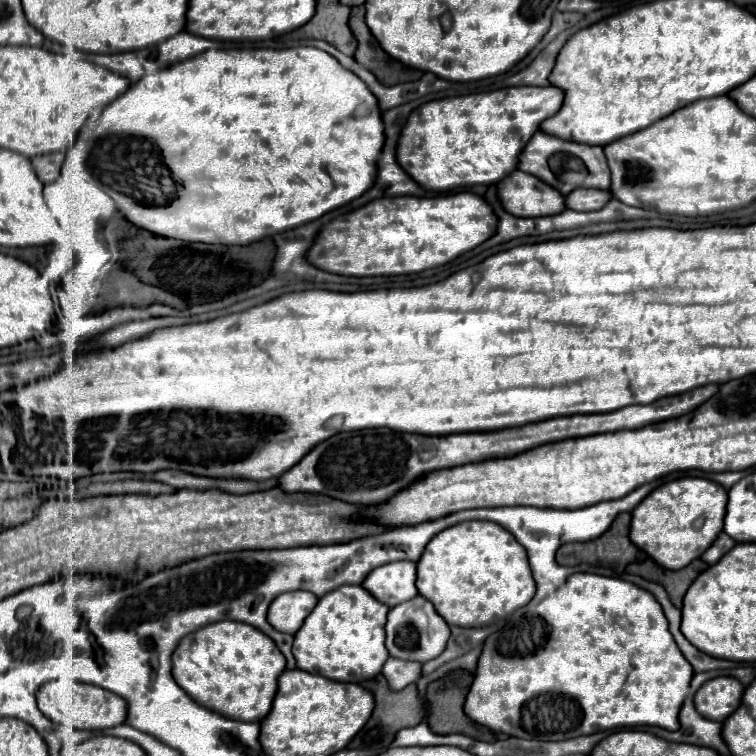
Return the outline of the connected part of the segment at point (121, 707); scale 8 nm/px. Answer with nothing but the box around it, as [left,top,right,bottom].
[36,672,126,730]

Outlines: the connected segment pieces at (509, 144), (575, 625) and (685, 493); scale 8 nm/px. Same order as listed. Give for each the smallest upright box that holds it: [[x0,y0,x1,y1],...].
[[398,86,564,192],[464,574,694,740],[630,476,726,570]]

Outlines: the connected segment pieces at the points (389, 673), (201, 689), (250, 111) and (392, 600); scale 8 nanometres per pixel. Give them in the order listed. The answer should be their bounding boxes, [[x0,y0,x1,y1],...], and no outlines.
[[382,658,422,690],[172,620,286,722],[64,46,384,246],[362,562,418,608]]

